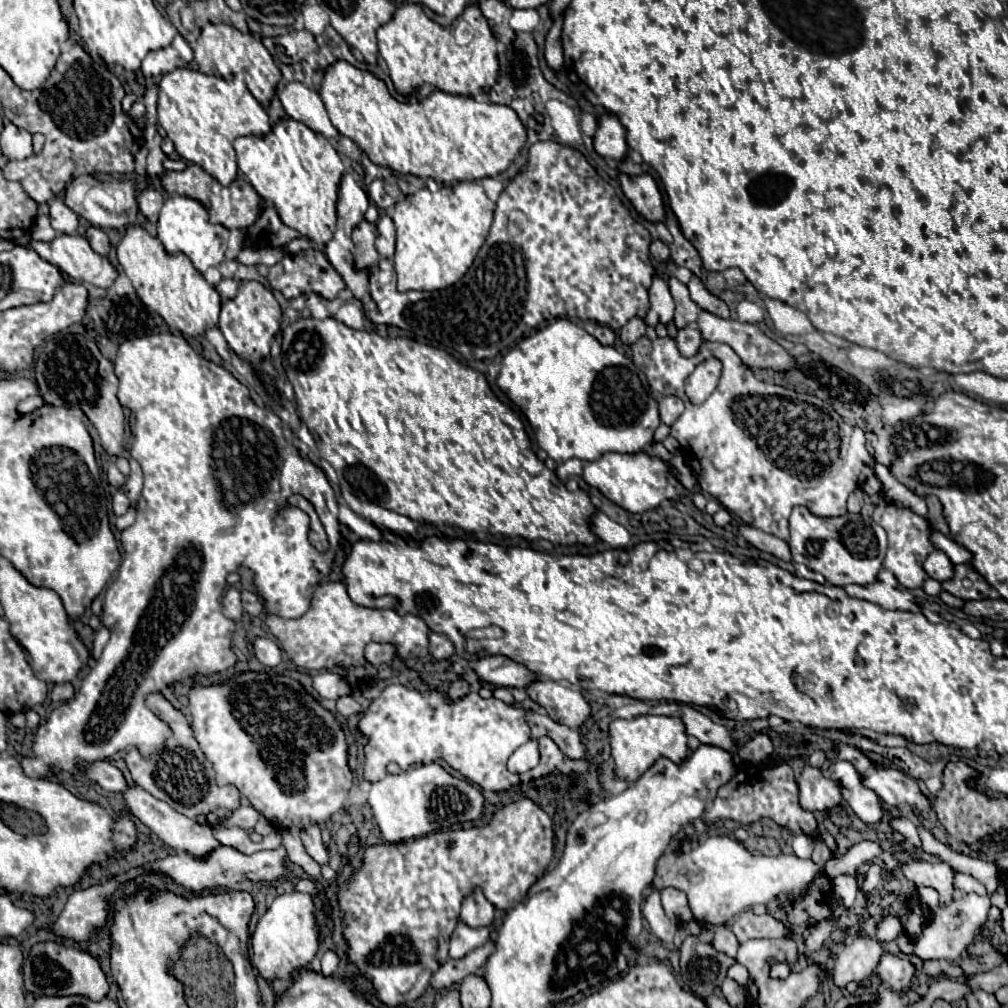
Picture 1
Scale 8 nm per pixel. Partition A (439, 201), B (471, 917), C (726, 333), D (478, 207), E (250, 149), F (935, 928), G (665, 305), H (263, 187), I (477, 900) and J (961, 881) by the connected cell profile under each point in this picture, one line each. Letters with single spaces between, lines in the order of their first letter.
A D
B I
C
E H
F
G
J

